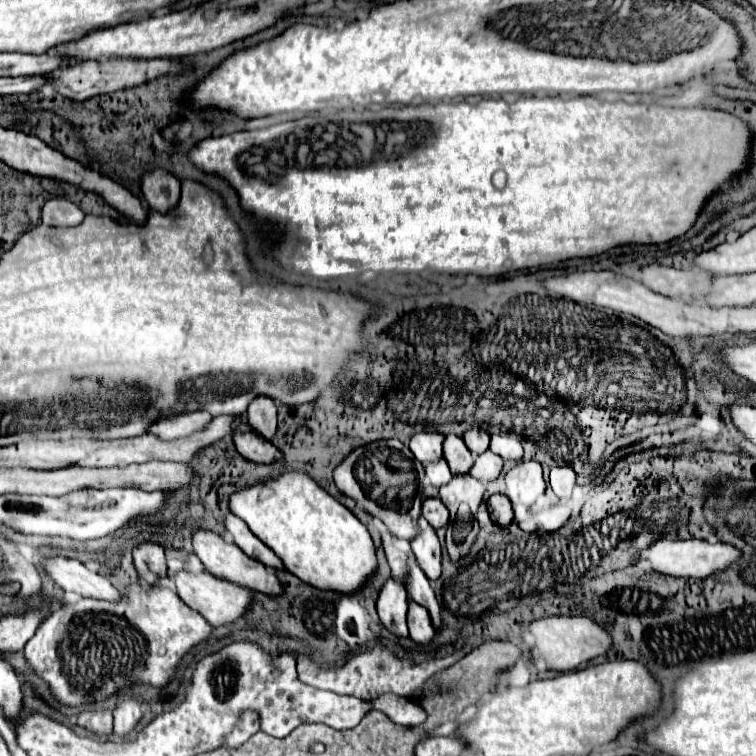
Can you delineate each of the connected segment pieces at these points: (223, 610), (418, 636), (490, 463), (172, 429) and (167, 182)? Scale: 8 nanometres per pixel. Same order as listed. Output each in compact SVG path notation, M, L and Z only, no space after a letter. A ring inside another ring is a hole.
M177 571L175 577L175 587L177 587L177 593L179 597L189 605L193 607L195 611L199 611L213 627L221 627L221 625L229 625L229 623L235 623L237 619L241 619L247 609L251 607L253 603L253 593L249 589L243 589L239 585L233 585L229 581L223 581L223 579L217 579L213 577L211 573L199 573L199 575L189 575L185 571Z
M409 603L409 613L407 613L407 623L409 623L409 637L415 643L431 643L435 637L433 625L429 623L429 613L425 611L425 607L417 605L417 603Z
M487 451L485 455L475 457L475 465L473 465L471 475L479 481L489 483L489 481L495 481L499 477L501 469L503 469L503 459L499 455Z
M191 411L189 415L187 413L167 415L167 417L159 417L147 429L147 433L155 435L161 441L173 441L173 439L181 439L181 437L187 437L205 429L211 419L213 415L207 411Z
M155 167L145 171L141 189L149 207L157 211L169 211L177 205L181 183L173 173L165 171L163 167Z

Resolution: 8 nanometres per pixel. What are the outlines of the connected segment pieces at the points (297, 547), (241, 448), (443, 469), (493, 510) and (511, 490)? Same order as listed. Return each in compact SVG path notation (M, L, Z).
M289 473L281 475L279 479L265 481L245 491L237 491L239 495L231 495L231 511L247 523L247 527L275 551L275 555L285 563L285 569L297 575L301 581L323 589L323 591L337 591L343 595L351 595L361 591L377 573L377 557L373 539L367 527L339 501L335 501L327 491L323 491L309 475Z
M237 419L233 423L233 427L235 427L235 437L233 437L235 447L245 459L249 459L253 463L265 463L265 465L283 459L283 453L273 443L261 439L257 433L253 433L249 423L245 423L243 419Z
M441 459L441 463L429 463L427 467L425 467L425 473L427 473L427 477L429 477L429 481L433 483L433 487L443 487L443 485L447 485L449 481L451 481L451 471L449 471L449 465L445 463L445 459Z
M501 497L499 499L491 499L489 501L489 513L491 513L491 519L499 525L499 527L509 527L511 521L513 521L513 513L511 513L511 505L507 501L507 497Z
M537 461L515 463L515 467L505 477L505 495L515 507L531 507L543 493L543 469Z

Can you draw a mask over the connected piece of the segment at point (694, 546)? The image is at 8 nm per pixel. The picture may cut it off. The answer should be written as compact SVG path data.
M659 539L655 545L651 545L649 549L643 549L639 553L641 559L651 561L651 567L655 571L661 571L665 575L675 575L675 577L695 577L695 579L705 579L713 573L721 573L727 567L731 567L739 557L741 551L729 543L717 541L717 543L709 543L705 539Z

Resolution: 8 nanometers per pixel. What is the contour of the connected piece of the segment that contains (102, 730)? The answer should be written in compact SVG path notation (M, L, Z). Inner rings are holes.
M83 711L77 717L77 725L95 733L95 735L111 735L113 727L113 715L111 711Z

